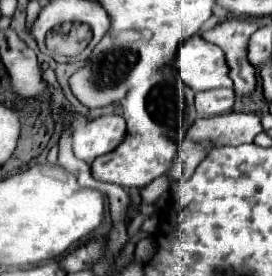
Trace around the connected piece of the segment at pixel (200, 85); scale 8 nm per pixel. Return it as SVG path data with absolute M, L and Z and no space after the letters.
M199 35L191 37L179 47L177 67L181 79L193 91L233 87L225 53L221 53L217 45L203 41Z

